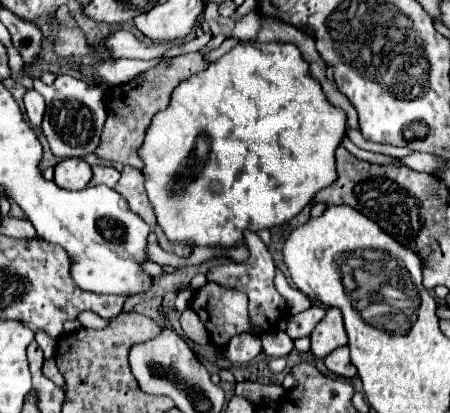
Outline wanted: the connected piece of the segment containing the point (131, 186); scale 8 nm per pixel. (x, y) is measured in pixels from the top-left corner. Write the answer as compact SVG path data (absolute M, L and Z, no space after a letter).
M125 166L123 172L121 172L121 178L115 186L115 190L129 202L129 208L135 210L139 216L143 216L143 220L155 228L157 226L157 220L155 220L155 214L149 206L149 200L145 196L145 188L143 188L143 176L137 168L133 166Z

